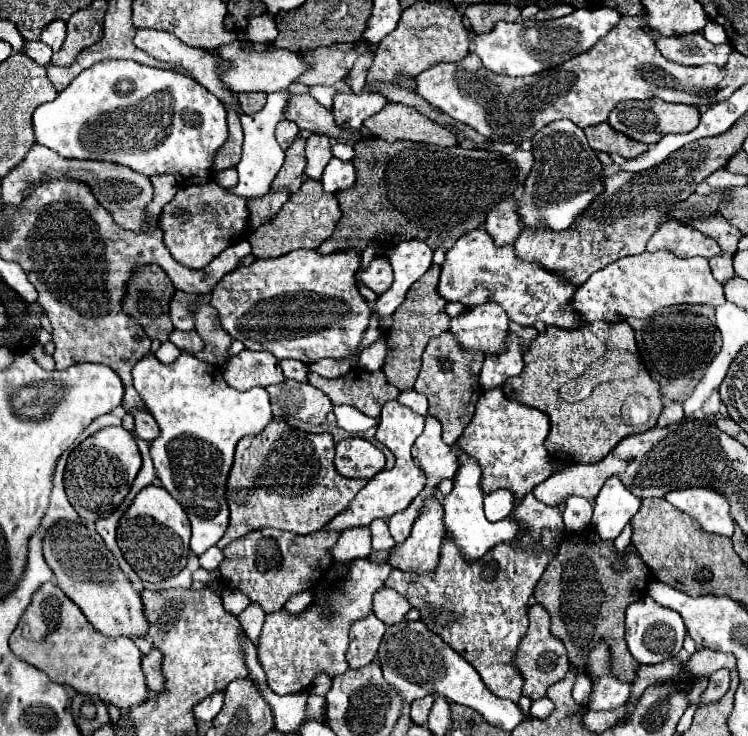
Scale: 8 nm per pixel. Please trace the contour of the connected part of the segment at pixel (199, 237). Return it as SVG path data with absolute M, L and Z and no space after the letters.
M213 180L207 184L179 188L175 198L163 208L161 230L163 242L173 258L187 268L205 268L215 256L219 256L231 244L243 240L249 232L247 200L233 196L233 192L221 188Z

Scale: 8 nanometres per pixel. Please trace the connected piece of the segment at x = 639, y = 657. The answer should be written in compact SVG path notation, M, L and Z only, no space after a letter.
M649 596L645 600L637 600L627 608L627 620L625 620L625 640L627 646L633 654L633 658L639 664L659 664L663 660L669 660L677 656L683 648L683 638L685 638L685 626L681 616L671 610L663 608L657 602L653 602Z

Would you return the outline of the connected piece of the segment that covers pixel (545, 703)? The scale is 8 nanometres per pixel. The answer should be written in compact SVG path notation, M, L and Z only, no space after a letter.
M543 698L543 700L535 700L531 704L531 716L535 716L538 719L544 719L553 712L555 704L549 700L549 698Z

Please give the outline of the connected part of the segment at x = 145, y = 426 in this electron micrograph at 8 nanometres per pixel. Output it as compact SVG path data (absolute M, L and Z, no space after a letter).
M135 408L135 412L129 412L133 418L135 418L135 434L147 442L151 442L153 438L157 438L159 434L159 428L157 428L157 422L155 418L143 410L143 408Z

